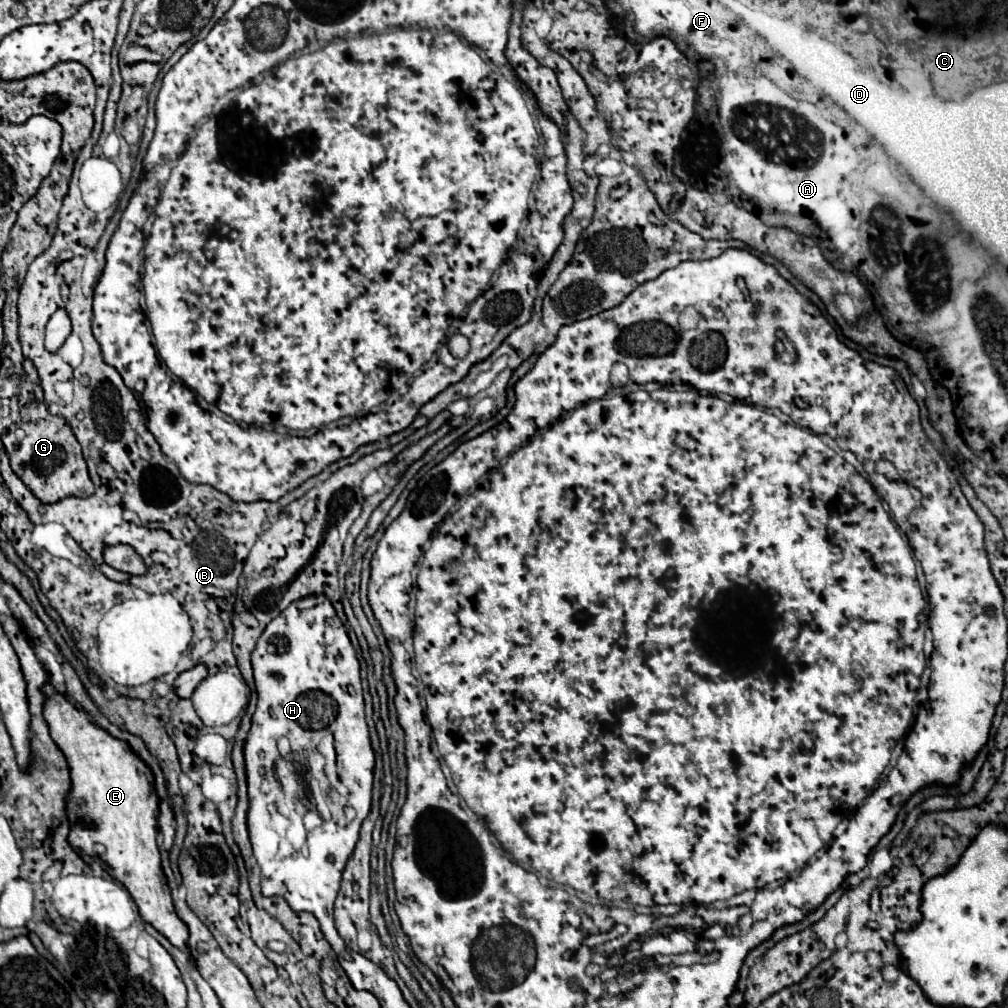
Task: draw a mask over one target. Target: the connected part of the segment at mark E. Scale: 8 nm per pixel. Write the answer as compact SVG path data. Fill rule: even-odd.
M50 683L44 685L44 695L48 695L44 719L48 721L54 743L62 749L70 765L72 791L66 803L70 845L78 853L92 855L92 847L102 843L106 847L106 853L100 857L104 869L128 889L138 905L140 917L158 933L162 933L174 947L182 949L194 965L186 945L188 927L184 927L174 911L170 887L160 865L160 853L156 845L158 797L152 787L152 771L148 771L148 765L140 763L140 759L132 755L128 743L120 743L120 739L112 739L108 731L96 727L88 713L78 711Z

